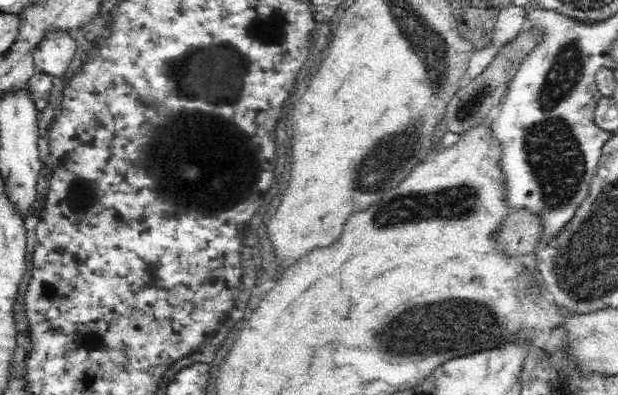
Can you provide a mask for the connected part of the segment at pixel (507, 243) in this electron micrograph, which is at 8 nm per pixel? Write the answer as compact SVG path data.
M514 209L504 220L498 234L498 248L510 252L512 256L532 254L536 244L543 234L543 223L539 216L530 213L528 209Z

